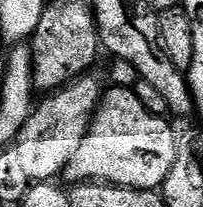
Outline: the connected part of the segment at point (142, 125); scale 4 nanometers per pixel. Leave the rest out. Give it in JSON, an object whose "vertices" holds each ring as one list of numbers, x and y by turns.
{"vertices":[[120,86,104,89,91,127,85,140,81,140,82,177,113,186,127,186,131,190,158,191,173,168,177,149,177,134,171,131,167,120,166,117,149,113,145,104,137,100,134,90]]}

